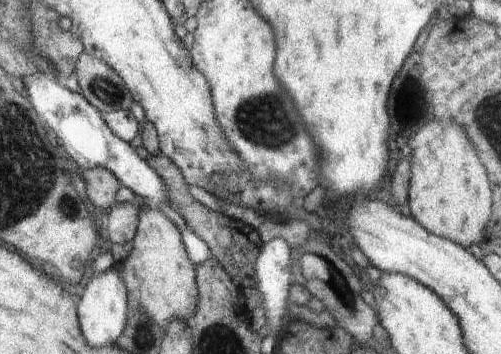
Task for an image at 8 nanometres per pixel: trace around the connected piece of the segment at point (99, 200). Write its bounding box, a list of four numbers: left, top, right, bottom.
[81,167,122,211]

